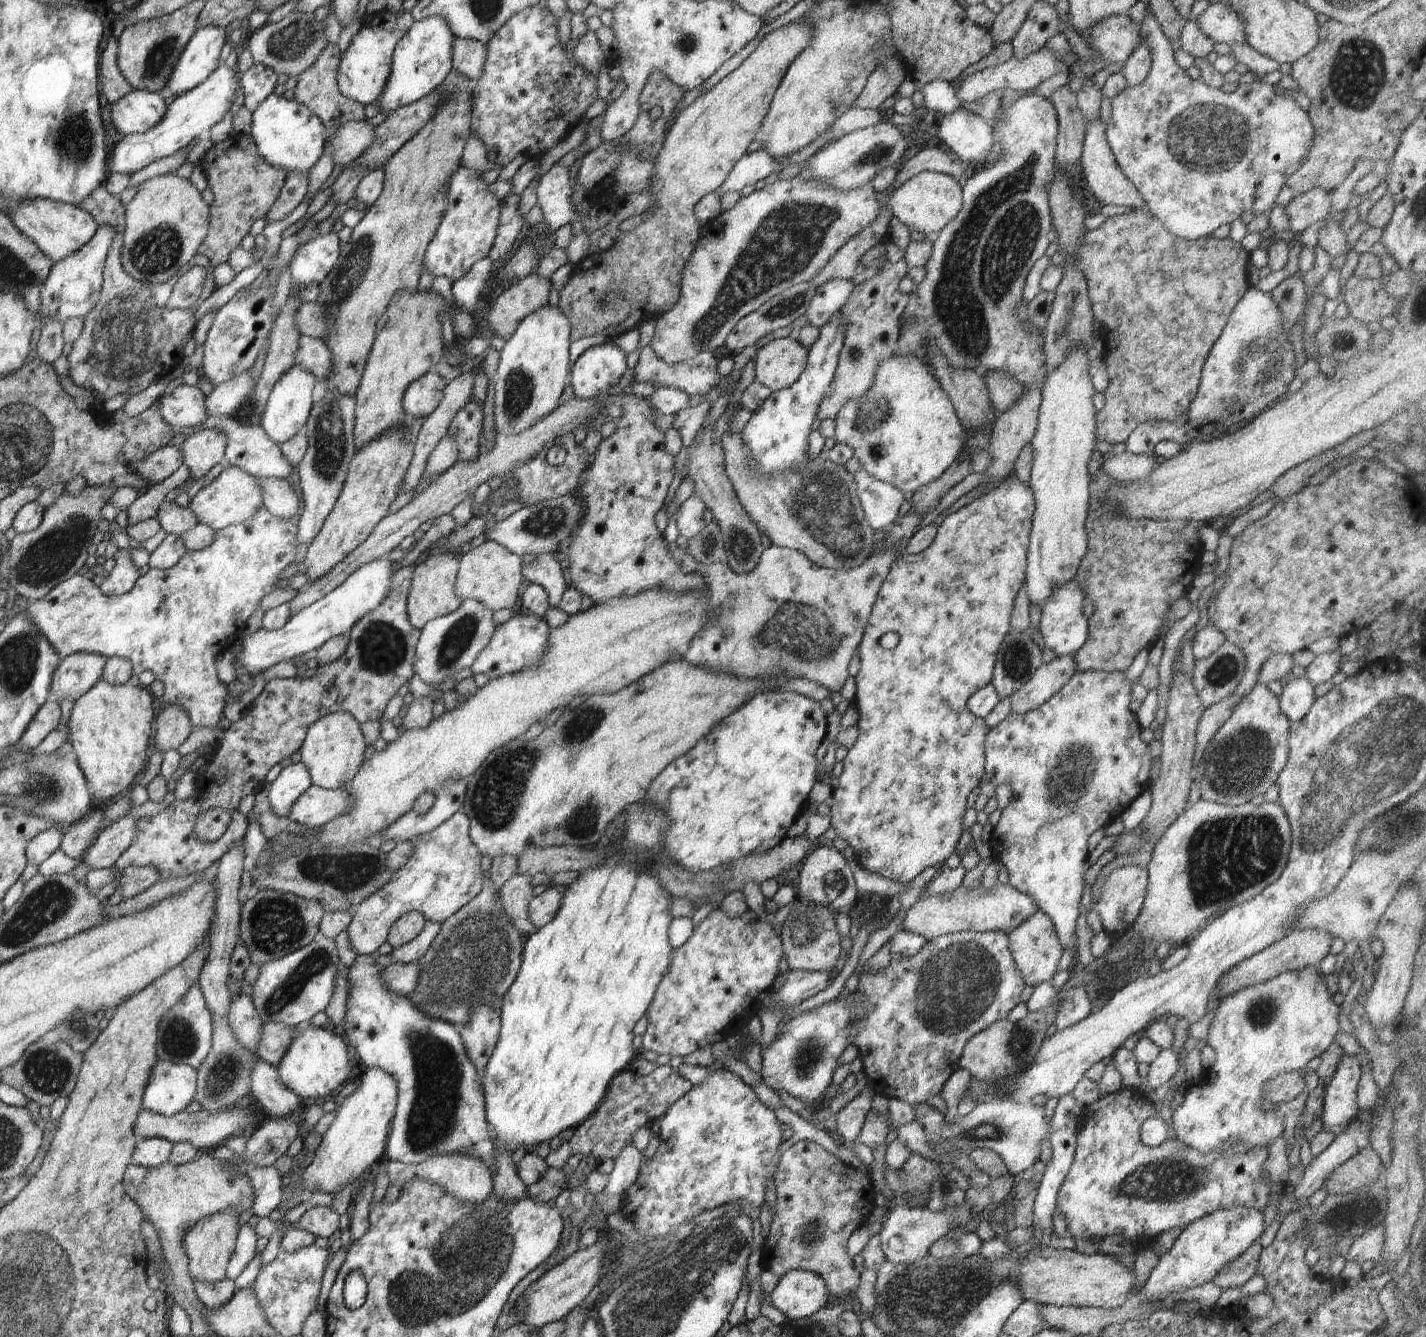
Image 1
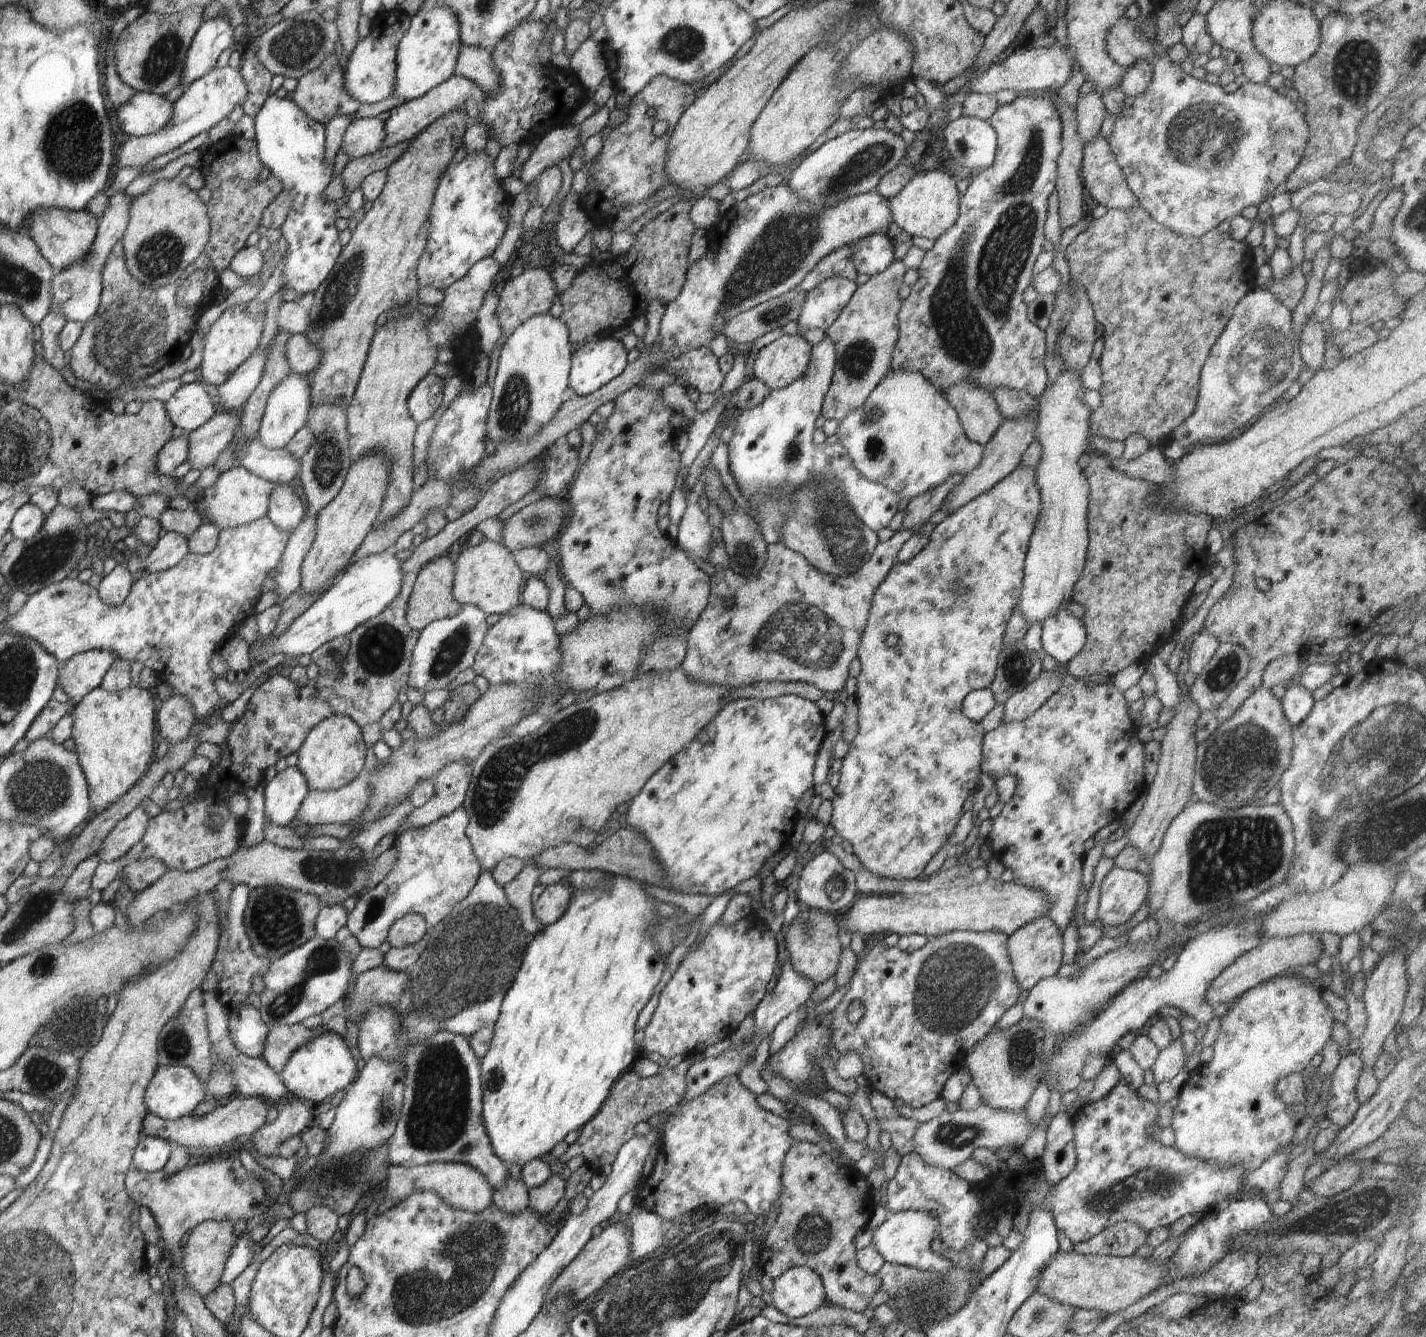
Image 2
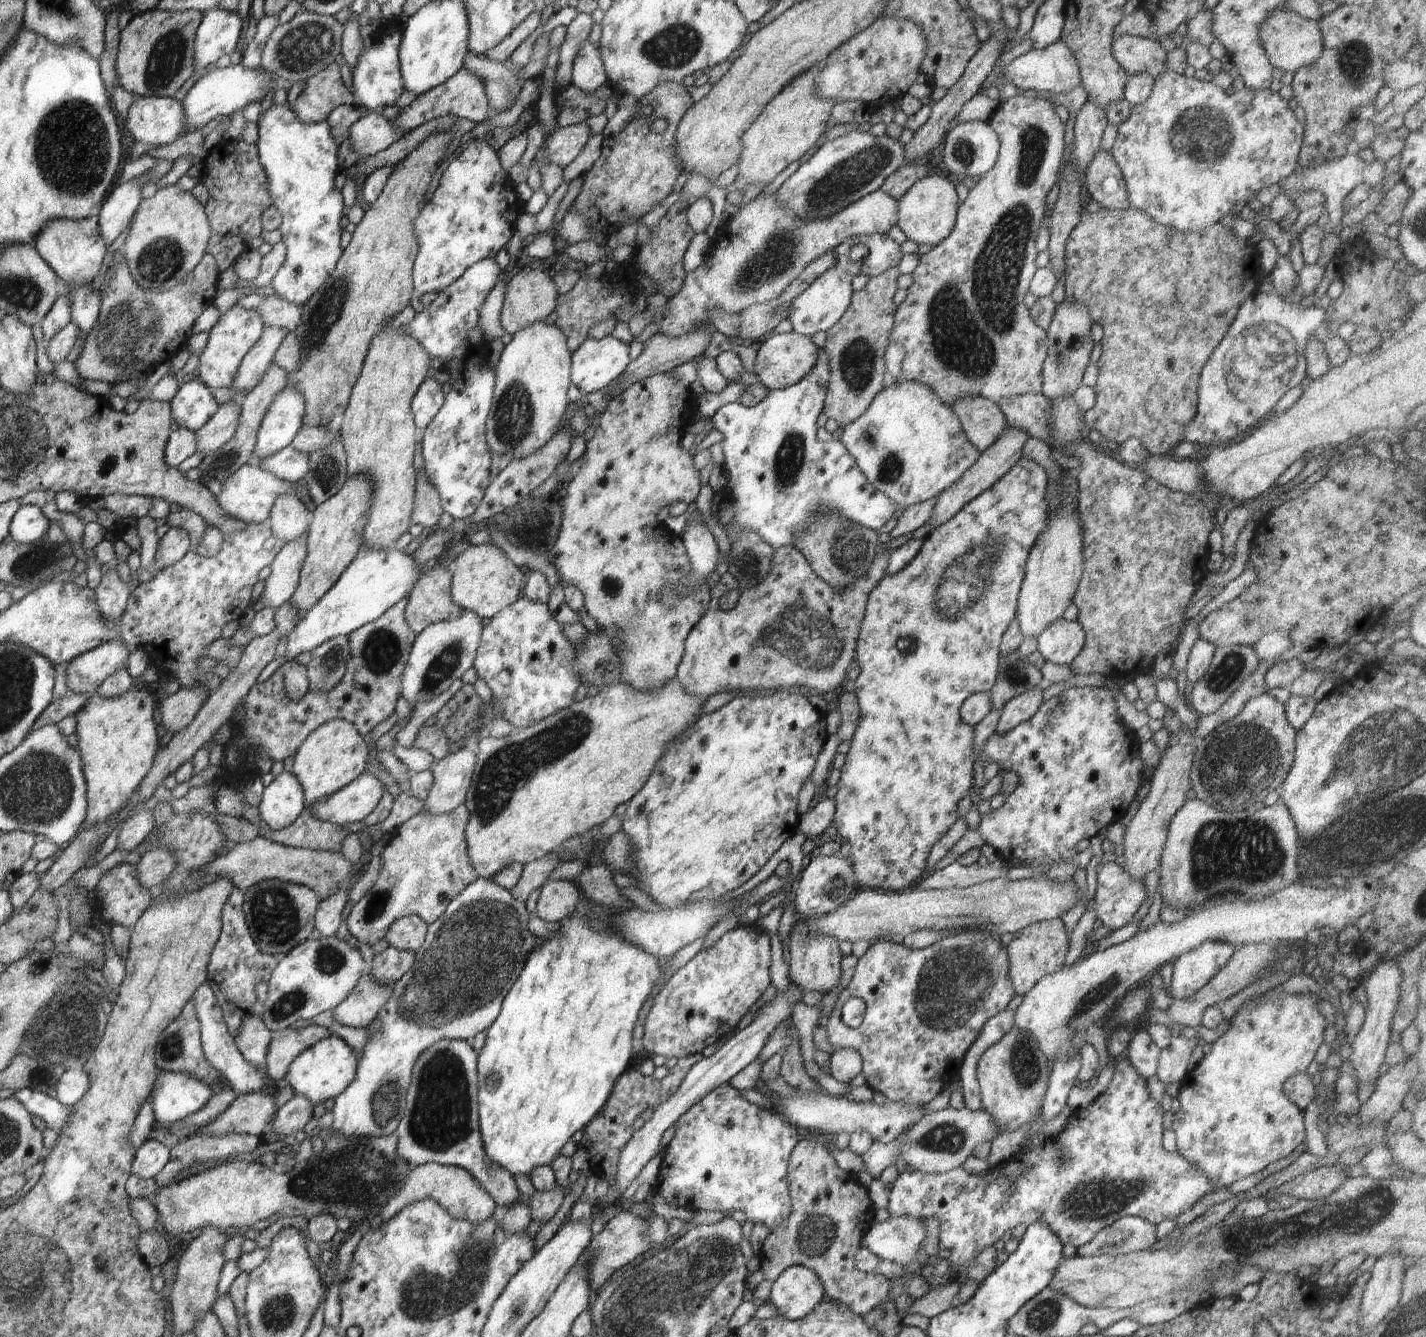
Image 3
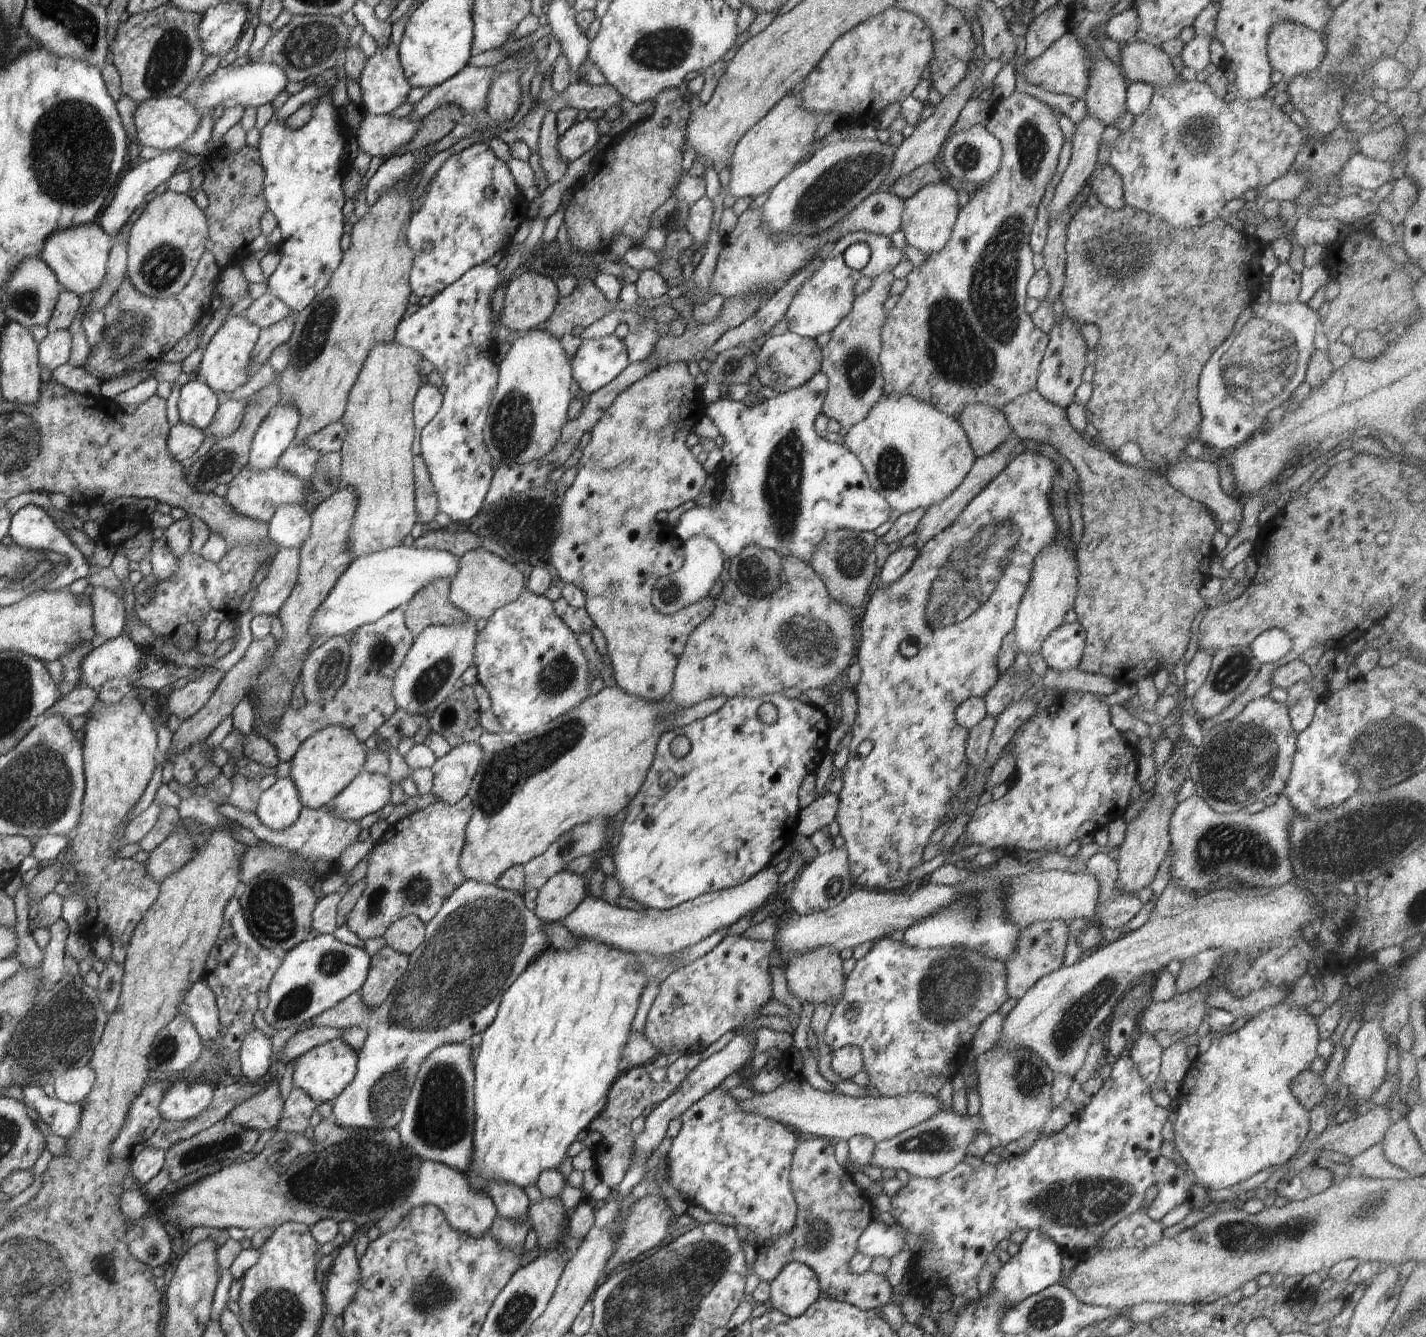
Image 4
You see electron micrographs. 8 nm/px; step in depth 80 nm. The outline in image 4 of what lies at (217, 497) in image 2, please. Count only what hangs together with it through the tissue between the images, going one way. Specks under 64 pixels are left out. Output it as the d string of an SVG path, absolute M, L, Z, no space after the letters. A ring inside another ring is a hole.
M246 465L227 485L225 501L242 516L267 524L275 513L275 508L284 503L304 504L304 483L301 478L280 470L278 467L255 471Z

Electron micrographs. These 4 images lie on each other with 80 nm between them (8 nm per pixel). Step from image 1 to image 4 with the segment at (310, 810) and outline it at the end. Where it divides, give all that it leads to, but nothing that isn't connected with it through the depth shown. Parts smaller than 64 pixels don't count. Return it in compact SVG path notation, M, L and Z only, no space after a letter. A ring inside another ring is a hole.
M360 773L344 790L341 790L328 804L332 816L347 820L359 821L367 814L379 811L386 802L390 801L391 781L387 775L377 773Z

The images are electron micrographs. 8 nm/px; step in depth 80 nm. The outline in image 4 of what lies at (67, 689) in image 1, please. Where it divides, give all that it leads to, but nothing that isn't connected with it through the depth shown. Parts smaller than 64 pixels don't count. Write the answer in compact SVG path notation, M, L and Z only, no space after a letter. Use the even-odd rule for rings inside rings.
M126 635L108 639L104 644L93 647L82 659L77 684L98 690L113 678L131 680L130 676L140 670L138 662L143 660L144 663L145 655L143 647L137 646Z

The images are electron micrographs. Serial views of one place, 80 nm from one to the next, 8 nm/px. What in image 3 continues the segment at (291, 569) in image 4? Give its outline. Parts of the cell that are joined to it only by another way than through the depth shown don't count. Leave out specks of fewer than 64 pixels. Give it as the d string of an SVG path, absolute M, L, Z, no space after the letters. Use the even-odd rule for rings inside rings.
M308 530L297 539L284 543L270 565L272 572L266 579L265 590L260 596L265 607L277 609L290 601L296 592L308 548L307 536Z

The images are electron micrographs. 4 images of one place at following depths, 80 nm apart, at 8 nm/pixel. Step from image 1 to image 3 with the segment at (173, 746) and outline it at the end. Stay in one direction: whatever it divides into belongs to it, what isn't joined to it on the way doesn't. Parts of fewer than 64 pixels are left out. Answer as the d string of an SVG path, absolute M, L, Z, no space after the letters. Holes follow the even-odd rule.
M196 686L193 689L182 689L170 695L160 697L159 720L166 730L173 734L184 730L206 702L210 690L208 686Z

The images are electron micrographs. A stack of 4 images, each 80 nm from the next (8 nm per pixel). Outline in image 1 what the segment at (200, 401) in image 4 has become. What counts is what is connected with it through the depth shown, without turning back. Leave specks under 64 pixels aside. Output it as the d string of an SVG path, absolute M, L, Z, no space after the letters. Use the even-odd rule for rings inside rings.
M180 385L158 398L162 418L171 426L197 427L208 418L206 397L197 386Z

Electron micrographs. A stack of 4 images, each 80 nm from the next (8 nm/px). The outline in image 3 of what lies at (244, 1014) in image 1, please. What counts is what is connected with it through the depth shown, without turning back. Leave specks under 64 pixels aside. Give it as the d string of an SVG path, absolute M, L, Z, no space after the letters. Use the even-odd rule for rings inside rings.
M258 1015L247 1016L239 1031L233 1036L240 1054L255 1067L265 1070L267 1050L272 1031L263 1023Z

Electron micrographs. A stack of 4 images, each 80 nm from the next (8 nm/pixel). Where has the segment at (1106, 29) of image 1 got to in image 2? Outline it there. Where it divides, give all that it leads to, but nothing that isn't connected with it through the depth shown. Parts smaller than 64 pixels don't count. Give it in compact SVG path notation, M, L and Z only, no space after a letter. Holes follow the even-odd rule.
M1126 15L1108 29L1105 39L1109 57L1126 69L1136 61L1154 62L1155 42L1150 41Z

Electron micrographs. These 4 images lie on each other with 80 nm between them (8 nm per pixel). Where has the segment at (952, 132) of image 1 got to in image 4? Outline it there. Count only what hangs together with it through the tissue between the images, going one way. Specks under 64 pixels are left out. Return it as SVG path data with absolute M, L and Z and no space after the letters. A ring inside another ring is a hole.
M971 126L966 130L954 133L947 141L942 162L946 170L950 172L950 176L964 180L964 182L978 182L978 187L992 182L992 178L1000 170L999 164L1003 150L1001 142L985 126Z

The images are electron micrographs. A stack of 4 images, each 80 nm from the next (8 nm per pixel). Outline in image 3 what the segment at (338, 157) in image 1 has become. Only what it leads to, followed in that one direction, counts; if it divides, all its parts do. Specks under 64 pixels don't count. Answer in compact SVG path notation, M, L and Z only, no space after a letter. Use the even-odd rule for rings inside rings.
M374 111L357 118L349 127L350 146L360 158L374 156L400 138L404 138L404 133L400 135L390 120Z

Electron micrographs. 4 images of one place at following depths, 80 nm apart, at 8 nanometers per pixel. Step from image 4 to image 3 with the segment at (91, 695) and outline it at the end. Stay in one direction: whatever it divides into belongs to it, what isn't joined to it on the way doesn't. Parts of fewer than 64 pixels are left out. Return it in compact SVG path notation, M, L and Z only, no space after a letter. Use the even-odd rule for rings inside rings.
M70 693L67 697L61 698L60 700L53 700L47 707L46 710L42 711L42 714L38 716L33 727L27 732L27 736L35 730L40 730L46 725L57 725L60 720L66 718L66 716L75 715L90 698L90 695L77 695Z

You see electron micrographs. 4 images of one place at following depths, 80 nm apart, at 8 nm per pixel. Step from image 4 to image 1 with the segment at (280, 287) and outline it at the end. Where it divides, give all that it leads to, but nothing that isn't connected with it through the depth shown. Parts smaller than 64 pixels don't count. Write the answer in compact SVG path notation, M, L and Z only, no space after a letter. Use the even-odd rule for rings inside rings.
M276 93L269 94L252 112L251 137L260 156L268 164L291 172L304 172L309 176L310 169L322 156L327 140L328 129L322 121L303 104L287 100ZM310 219L307 220L299 236L297 251L291 260L291 282L298 288L320 284L340 256L338 235L329 231L328 234L316 236L313 232L316 227L318 232L322 232L318 225L312 226Z

